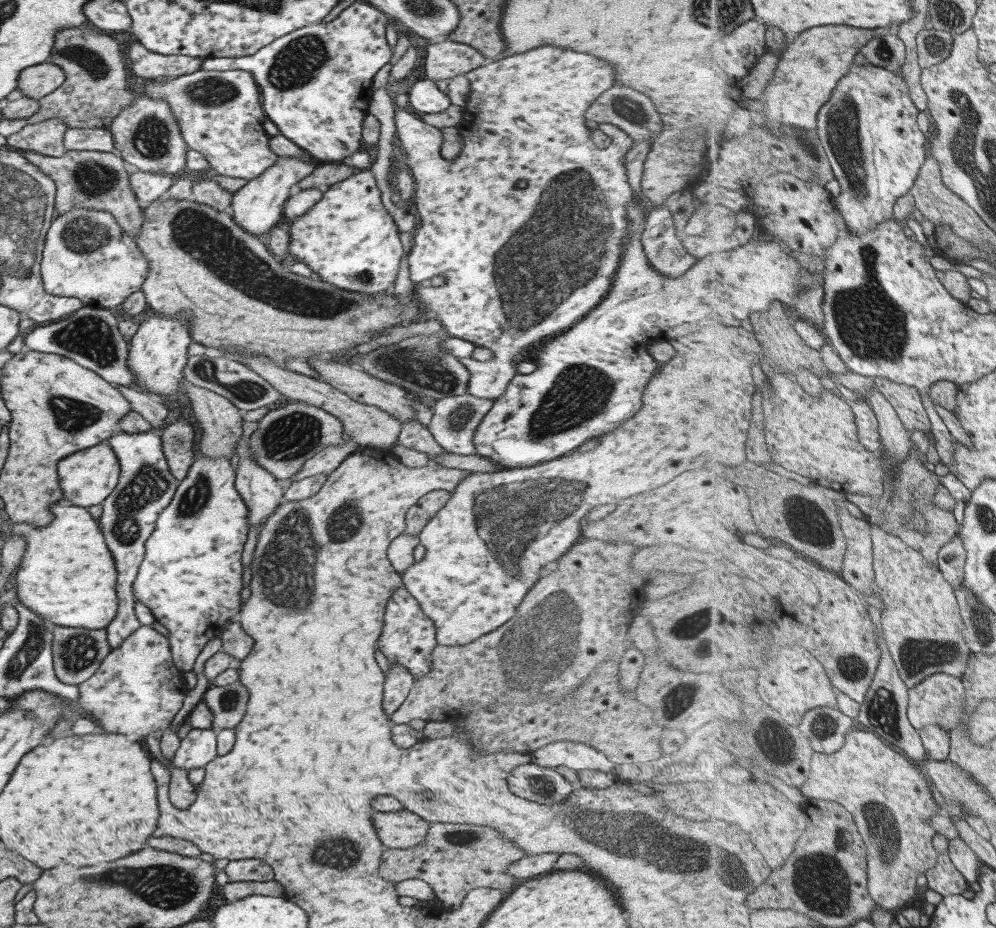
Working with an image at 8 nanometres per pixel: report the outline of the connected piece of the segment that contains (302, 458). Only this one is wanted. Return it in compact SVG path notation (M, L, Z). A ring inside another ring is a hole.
M282 401L258 421L258 429L249 438L250 455L258 461L258 465L284 483L298 474L309 458L326 449L326 445L340 443L342 437L343 424L332 414L308 403Z

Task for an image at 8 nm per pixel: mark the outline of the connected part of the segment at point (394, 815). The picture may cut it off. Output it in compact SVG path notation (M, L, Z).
M404 808L398 812L374 814L374 826L380 842L388 849L405 851L424 842L429 824L421 816Z

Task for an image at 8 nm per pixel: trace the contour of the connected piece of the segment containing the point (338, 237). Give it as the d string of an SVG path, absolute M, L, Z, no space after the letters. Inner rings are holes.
M364 169L346 180L332 184L304 216L298 216L294 220L284 219L284 222L288 223L290 235L288 252L295 259L300 258L312 272L317 272L322 281L361 294L384 294L393 286L404 248L400 243L400 232L394 219L382 205L380 192L371 170Z

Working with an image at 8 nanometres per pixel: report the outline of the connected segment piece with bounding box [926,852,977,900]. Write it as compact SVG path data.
M950 852L940 854L938 865L930 869L926 876L929 881L929 888L939 892L944 897L962 894L971 900L977 894L970 889L970 880L954 864Z

